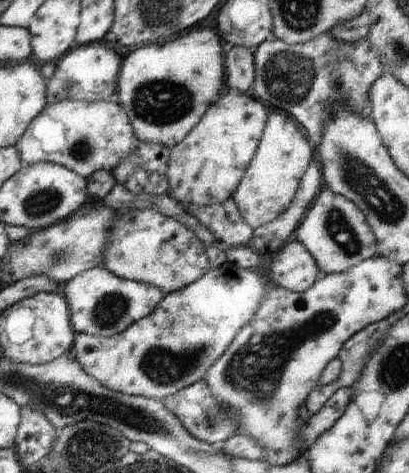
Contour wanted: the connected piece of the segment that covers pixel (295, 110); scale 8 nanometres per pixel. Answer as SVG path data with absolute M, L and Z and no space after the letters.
M327 32L297 45L272 36L258 45L254 64L255 79L249 94L270 110L280 110L289 115L306 132L314 147L321 143L327 109L333 113L335 107L345 105L361 117L371 119L369 89L385 74L367 37L357 39L355 43L339 43Z

